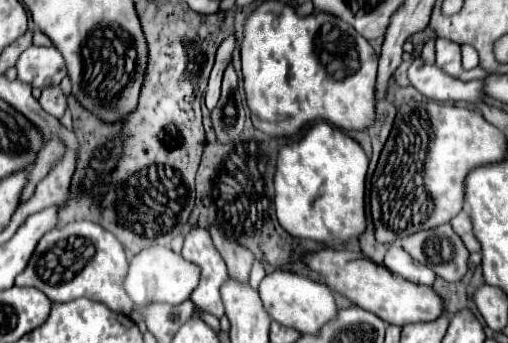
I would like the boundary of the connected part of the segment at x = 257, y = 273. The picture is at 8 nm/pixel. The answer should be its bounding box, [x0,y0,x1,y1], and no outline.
[249,259,265,289]

